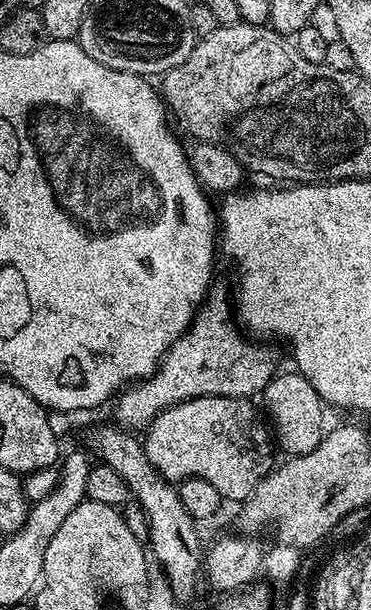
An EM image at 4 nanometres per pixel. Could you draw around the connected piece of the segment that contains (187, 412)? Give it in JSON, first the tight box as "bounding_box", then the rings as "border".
{"bounding_box":[143,397,275,503],"border":[[[196,397],[167,407],[143,433],[147,459],[170,483],[189,477],[207,479],[226,502],[243,503],[275,467],[271,429],[253,410],[254,402],[240,397]]]}

